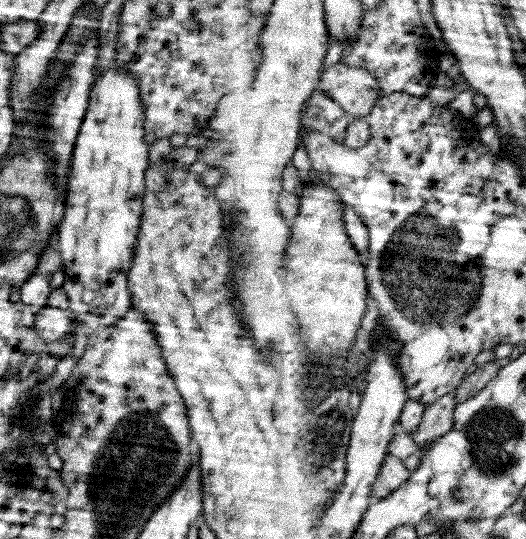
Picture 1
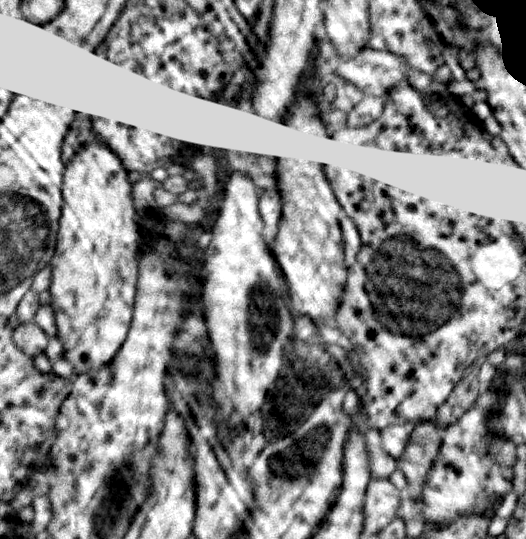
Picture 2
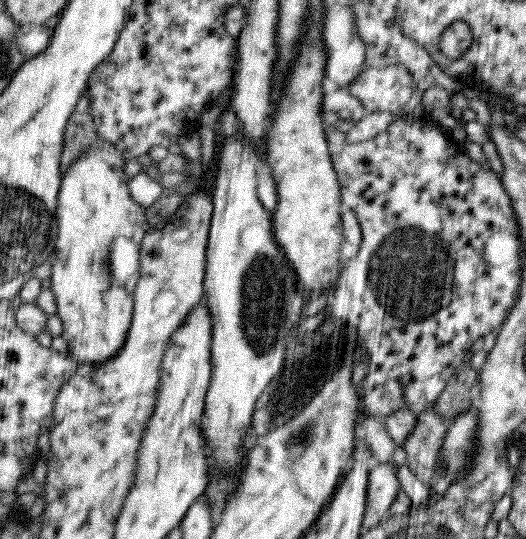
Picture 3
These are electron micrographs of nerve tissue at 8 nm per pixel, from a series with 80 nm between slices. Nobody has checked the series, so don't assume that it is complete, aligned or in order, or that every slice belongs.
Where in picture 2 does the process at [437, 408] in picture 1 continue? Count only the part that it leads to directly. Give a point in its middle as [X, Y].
[423, 440]

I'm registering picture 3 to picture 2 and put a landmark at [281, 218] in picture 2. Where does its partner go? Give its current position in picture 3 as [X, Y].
[284, 206]

